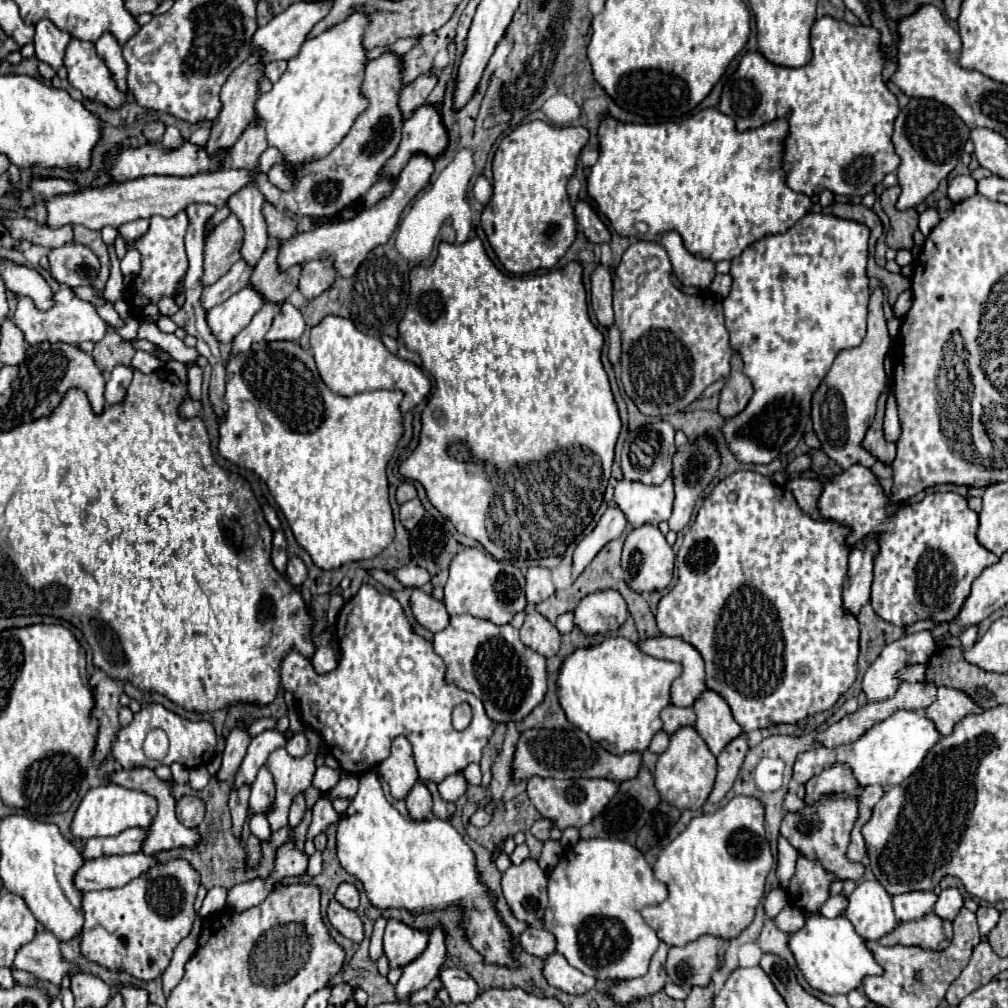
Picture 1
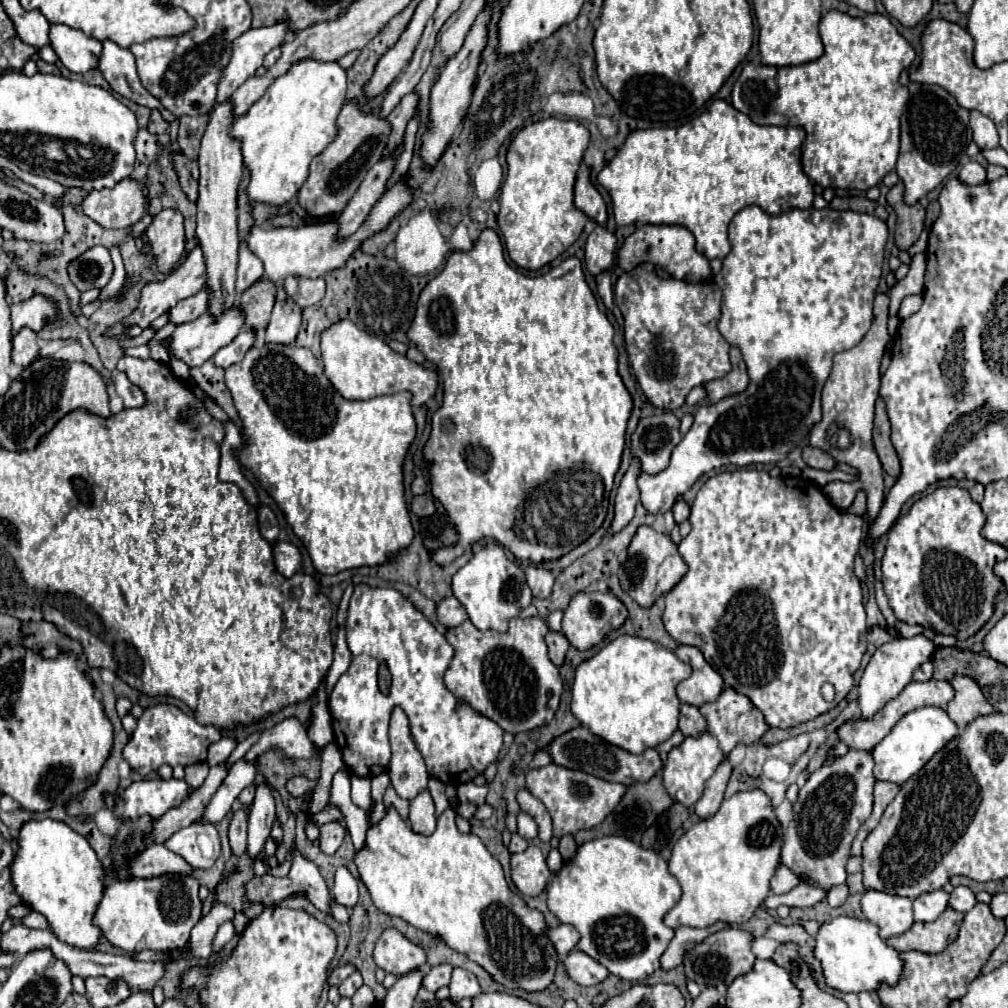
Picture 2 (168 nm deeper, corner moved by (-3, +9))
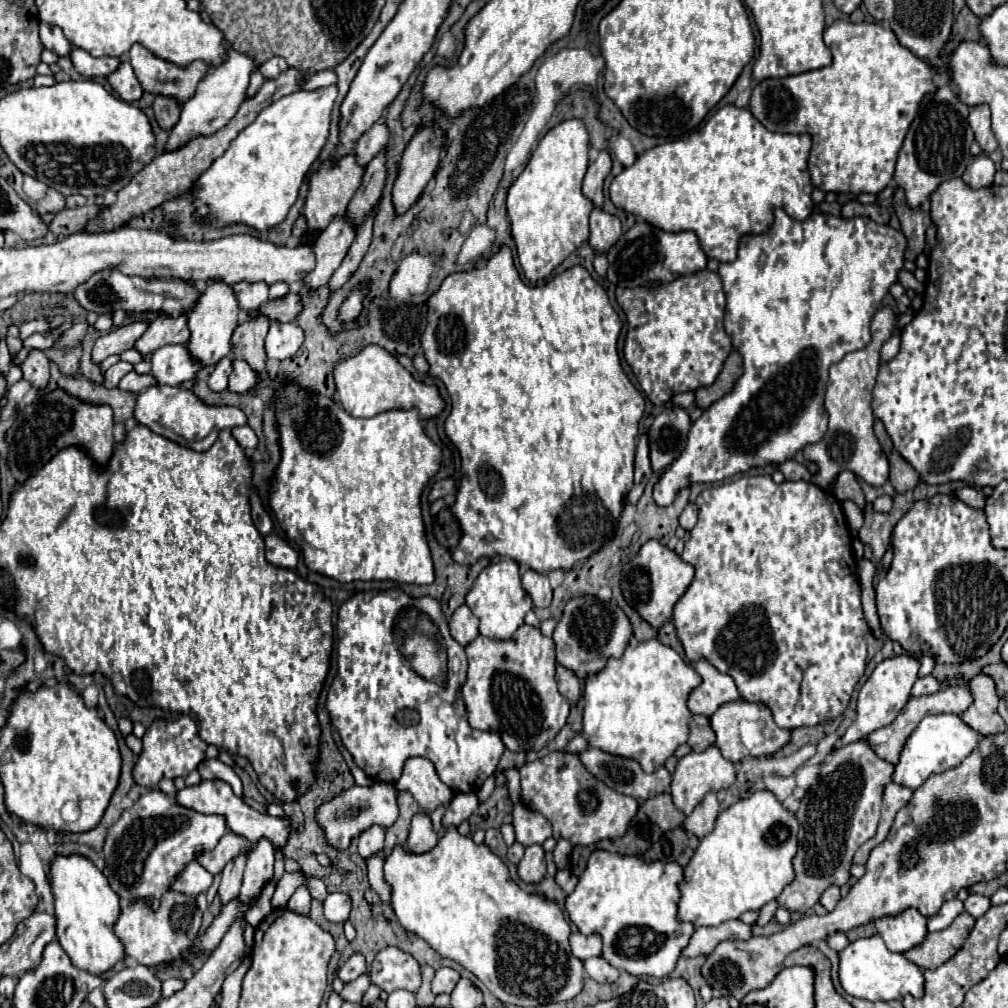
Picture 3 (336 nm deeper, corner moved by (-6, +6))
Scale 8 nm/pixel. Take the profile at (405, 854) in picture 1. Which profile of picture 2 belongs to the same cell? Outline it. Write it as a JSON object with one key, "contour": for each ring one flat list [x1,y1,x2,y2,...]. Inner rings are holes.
{"contour":[[449,788,449,808,437,820,437,830,431,836,415,834,407,822,389,808,379,826,367,828,367,844,357,852,357,868,363,884,367,886,371,900,379,910,391,916,399,916,411,926,437,936,449,948,465,954,469,960,477,962,489,976,509,988,539,992,553,984,557,972,557,950,547,936,547,922,539,910,533,910,519,898,507,884,501,864,489,854,485,844,475,834,461,834,455,824,453,800,457,788]]}

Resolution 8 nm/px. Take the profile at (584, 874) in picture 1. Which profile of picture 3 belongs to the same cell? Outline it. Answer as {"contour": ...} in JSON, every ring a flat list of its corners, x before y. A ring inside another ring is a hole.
{"contour":[[596,849,574,893,564,899,564,909,580,933,602,937,602,959,610,965,634,977,666,977,676,967,678,955,694,931,692,923,676,921,680,901,678,881,682,877,678,863,646,863,634,855]]}

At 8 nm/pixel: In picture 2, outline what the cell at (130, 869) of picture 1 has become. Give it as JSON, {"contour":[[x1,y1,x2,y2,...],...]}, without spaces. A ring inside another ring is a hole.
{"contour":[[151,844,145,852,141,852,129,864,131,876,135,878,157,878,163,874,179,874,191,876,193,868,175,852,171,852,165,844]]}

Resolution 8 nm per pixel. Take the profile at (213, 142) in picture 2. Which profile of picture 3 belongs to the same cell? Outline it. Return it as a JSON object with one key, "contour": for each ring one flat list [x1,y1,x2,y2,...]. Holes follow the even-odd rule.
{"contour":[[206,281,190,317,188,317,188,327,190,327,190,339,188,339,188,349,192,357,202,361,210,371,214,365,230,353,230,337,234,327,238,325,238,299,234,297,232,285,226,285,224,281]]}

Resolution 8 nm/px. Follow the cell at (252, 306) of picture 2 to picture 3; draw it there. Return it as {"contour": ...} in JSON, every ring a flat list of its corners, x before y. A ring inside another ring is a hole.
{"contour":[[258,311,246,313,246,319,234,329,234,335,232,335,234,359,244,359,250,363,252,369,264,371,264,363,266,363,264,339,266,339,268,327,270,327,270,321,266,321,262,313]]}

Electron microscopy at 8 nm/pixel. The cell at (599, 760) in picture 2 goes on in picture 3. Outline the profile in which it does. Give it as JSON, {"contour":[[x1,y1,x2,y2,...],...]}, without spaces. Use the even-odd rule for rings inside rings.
{"contour":[[596,747,584,749,582,753,578,753,578,757,580,757,582,765,586,767,586,771,590,771,598,781,602,781,604,785,608,785,610,789,616,789,618,793,636,797,638,801,644,801,644,799,648,799,648,797,654,797,654,795,666,791,668,785,670,785,670,779,672,779,666,767,660,767,660,769,656,769,654,773,646,773,646,771,642,771,642,767,640,767,638,761,612,755,612,753,606,753,606,751,602,751,602,749,596,749]]}

